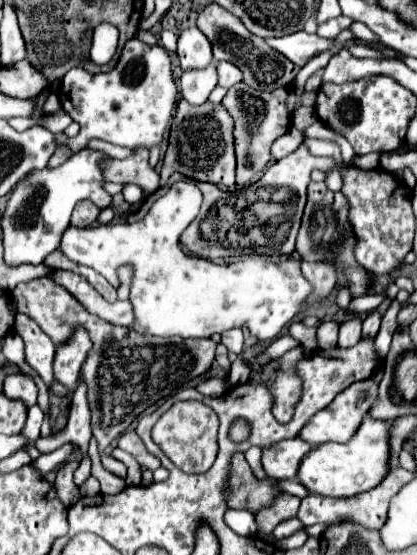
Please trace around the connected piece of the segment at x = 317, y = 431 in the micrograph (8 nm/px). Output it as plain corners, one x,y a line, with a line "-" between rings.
367,378
367,380
351,384
349,388
345,388
343,392
339,392
335,396
335,400
327,408
319,410
303,426
303,430
299,432
299,438
305,440
311,446
319,446
319,444
325,444
325,442
347,442
357,432
357,428
361,426
363,418
367,416
369,408
373,406
375,398
377,398
377,382
373,378

